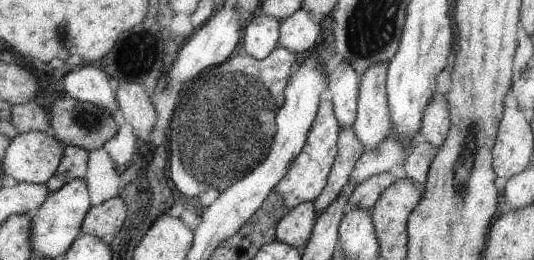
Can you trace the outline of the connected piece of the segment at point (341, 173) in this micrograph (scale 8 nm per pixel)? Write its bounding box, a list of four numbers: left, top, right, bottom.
[314,128,365,211]

